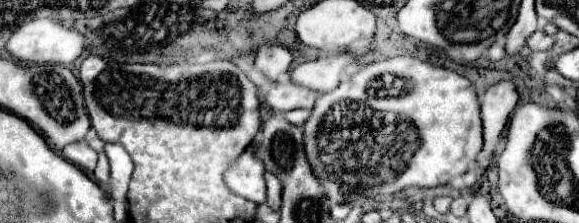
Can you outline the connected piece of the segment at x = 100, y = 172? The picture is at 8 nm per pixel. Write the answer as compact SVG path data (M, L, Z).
M104 152L98 154L98 166L94 170L94 176L100 180L100 182L108 182L110 180L110 168L108 168L108 158Z

